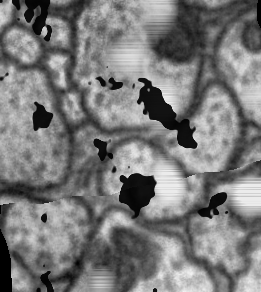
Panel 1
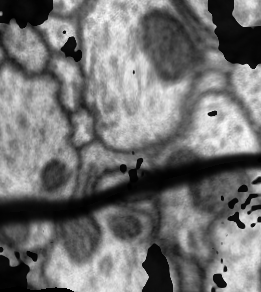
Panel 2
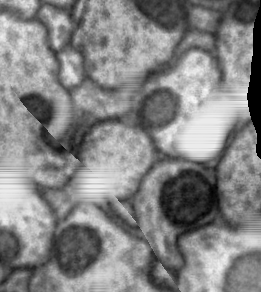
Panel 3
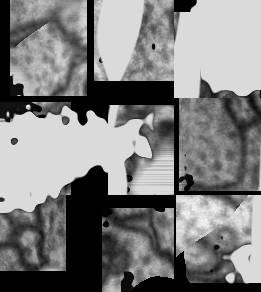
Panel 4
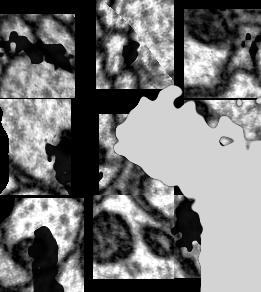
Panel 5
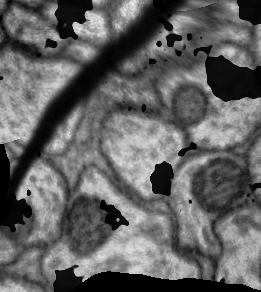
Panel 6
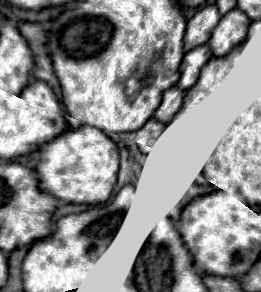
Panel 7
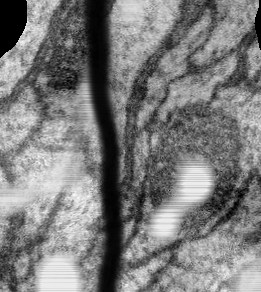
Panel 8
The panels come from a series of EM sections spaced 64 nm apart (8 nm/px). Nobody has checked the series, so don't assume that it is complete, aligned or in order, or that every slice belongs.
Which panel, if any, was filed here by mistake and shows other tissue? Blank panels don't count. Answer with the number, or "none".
8

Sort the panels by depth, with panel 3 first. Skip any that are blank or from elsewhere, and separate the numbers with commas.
3, 6, 2, 5, 7, 1, 4

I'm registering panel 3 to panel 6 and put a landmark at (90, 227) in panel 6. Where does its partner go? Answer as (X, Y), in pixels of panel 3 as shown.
(80, 252)

